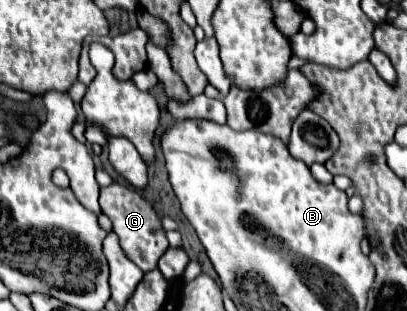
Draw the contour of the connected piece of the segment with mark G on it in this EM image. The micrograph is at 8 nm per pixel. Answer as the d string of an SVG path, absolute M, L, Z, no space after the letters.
M115 182L107 188L101 188L99 206L101 206L101 212L113 222L113 232L119 236L121 248L127 254L127 258L133 260L143 272L157 268L157 260L169 248L169 242L165 238L161 218L155 212L153 204L143 194L139 194L137 190L131 190L127 186L121 186Z

